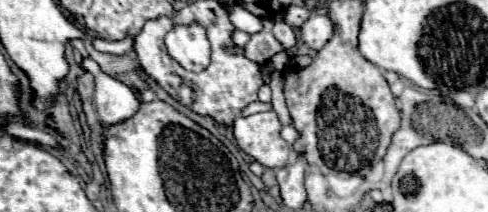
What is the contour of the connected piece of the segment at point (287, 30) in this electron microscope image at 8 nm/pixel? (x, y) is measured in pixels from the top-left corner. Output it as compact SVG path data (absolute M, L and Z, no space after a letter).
M279 19L279 21L275 23L275 27L273 27L273 35L277 37L277 41L279 41L285 49L291 49L291 47L297 43L295 31L293 31L283 19Z

